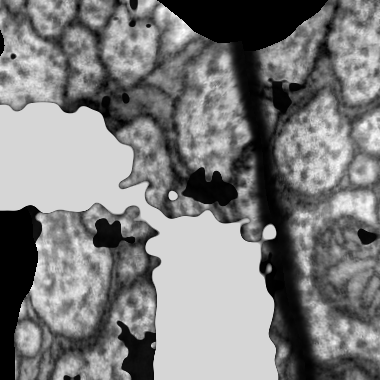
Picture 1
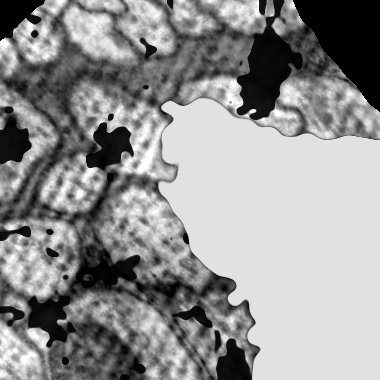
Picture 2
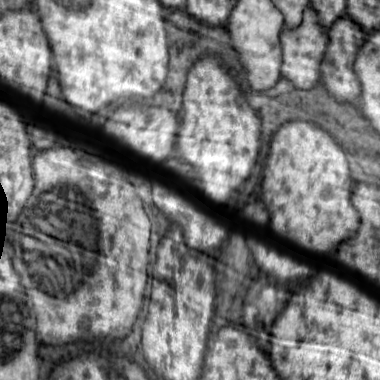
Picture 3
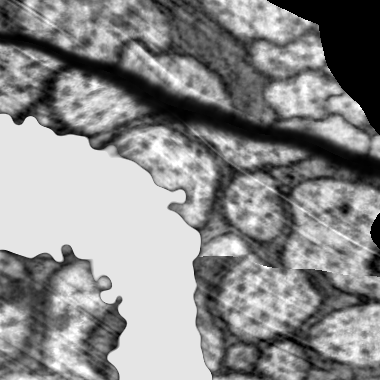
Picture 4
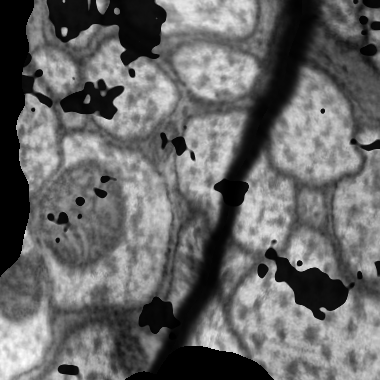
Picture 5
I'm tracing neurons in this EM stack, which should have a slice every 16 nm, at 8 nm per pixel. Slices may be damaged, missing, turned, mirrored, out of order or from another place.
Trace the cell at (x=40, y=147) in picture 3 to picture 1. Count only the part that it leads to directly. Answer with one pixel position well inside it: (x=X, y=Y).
(x=365, y=171)

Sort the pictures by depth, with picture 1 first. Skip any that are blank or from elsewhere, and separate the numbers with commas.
1, 2, 5, 4, 3

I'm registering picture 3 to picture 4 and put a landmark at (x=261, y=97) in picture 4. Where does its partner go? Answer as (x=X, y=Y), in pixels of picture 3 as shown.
(x=303, y=90)

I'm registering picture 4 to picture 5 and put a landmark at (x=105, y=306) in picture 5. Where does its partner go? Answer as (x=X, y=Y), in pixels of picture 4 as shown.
(x=49, y=314)

